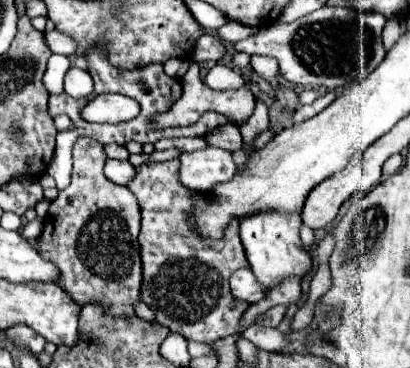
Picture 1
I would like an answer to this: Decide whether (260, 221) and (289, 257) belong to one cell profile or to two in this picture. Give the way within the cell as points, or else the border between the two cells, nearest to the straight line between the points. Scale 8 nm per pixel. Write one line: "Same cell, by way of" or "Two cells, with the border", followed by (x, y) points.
Same cell, by way of (260, 236)

